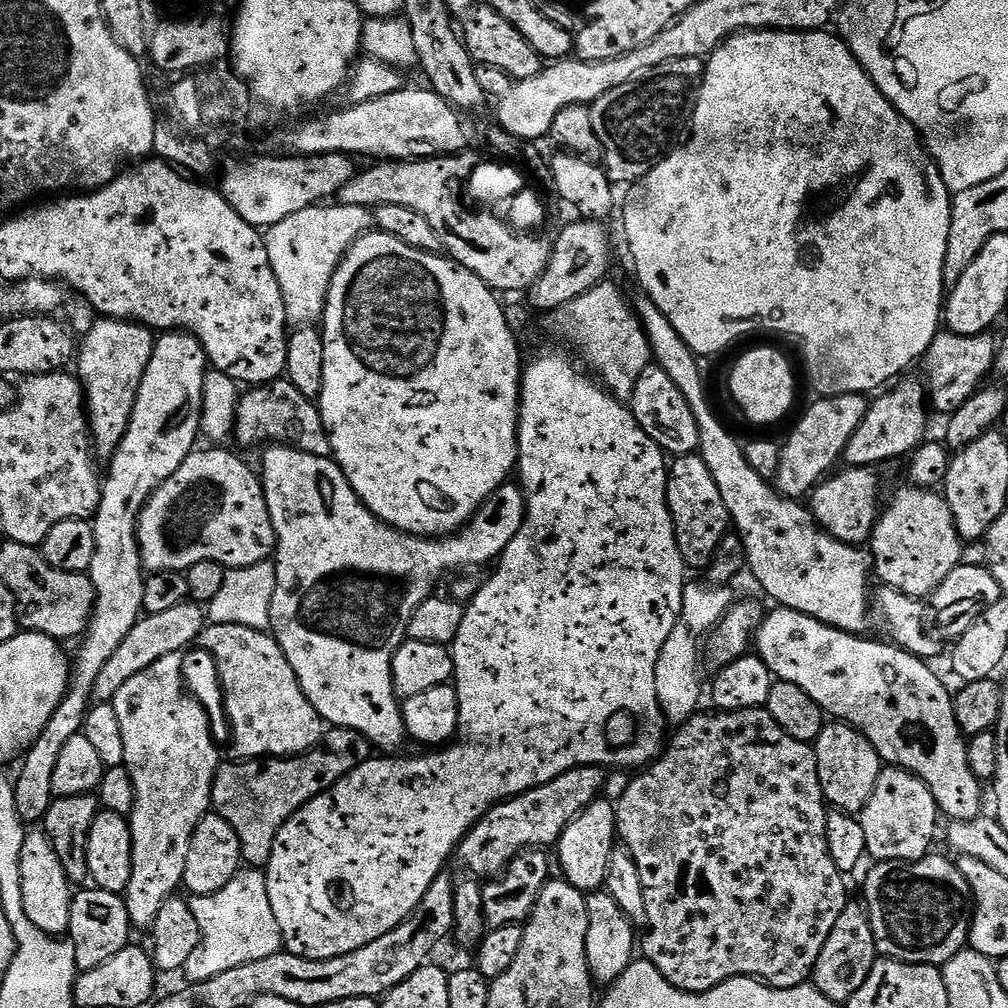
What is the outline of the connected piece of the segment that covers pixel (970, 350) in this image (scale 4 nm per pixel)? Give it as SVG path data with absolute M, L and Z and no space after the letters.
M947 330L937 332L934 342L922 358L926 396L933 409L936 407L943 414L954 413L985 383L984 375L993 371L996 362L997 341L990 337L988 334L963 336Z

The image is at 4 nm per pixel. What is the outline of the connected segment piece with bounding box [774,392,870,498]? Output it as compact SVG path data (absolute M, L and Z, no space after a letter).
M858 392L825 396L817 401L805 410L804 417L797 422L796 429L789 434L788 441L783 441L780 449L780 469L774 484L782 495L789 498L807 497L837 467L836 460L838 464L843 457L844 448L854 430L858 430L862 418L866 418L870 403L867 395Z

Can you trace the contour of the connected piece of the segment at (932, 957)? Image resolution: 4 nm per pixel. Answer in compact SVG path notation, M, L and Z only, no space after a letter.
M929 854L914 862L876 862L864 880L863 903L872 920L876 950L881 957L901 960L907 964L934 964L942 966L950 958L965 951L972 929L974 905L972 891L962 878L959 863L955 859Z

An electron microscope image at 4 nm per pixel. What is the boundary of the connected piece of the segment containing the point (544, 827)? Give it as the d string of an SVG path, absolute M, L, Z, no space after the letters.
M599 766L575 768L520 796L500 801L465 834L458 849L458 860L460 856L473 877L495 878L524 849L555 845L566 826L603 793L600 791L604 788L604 776L605 769Z

